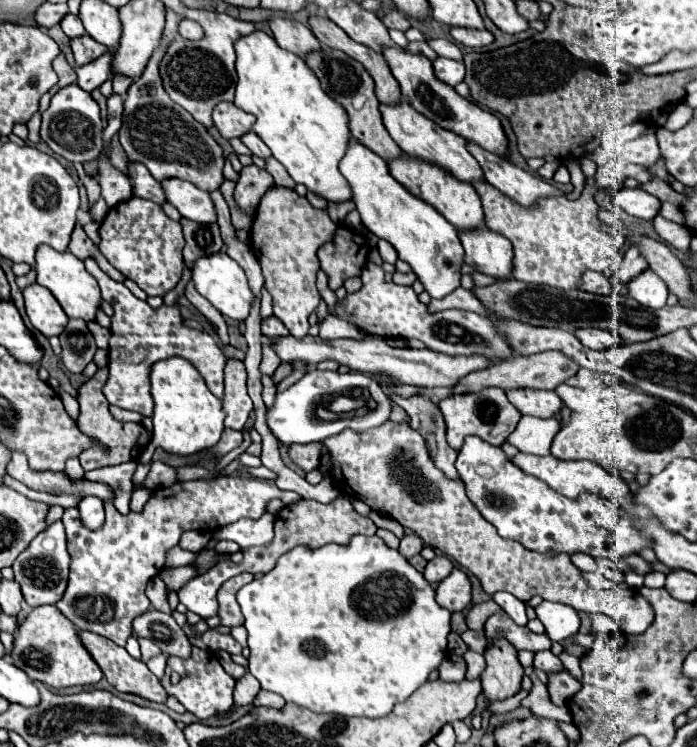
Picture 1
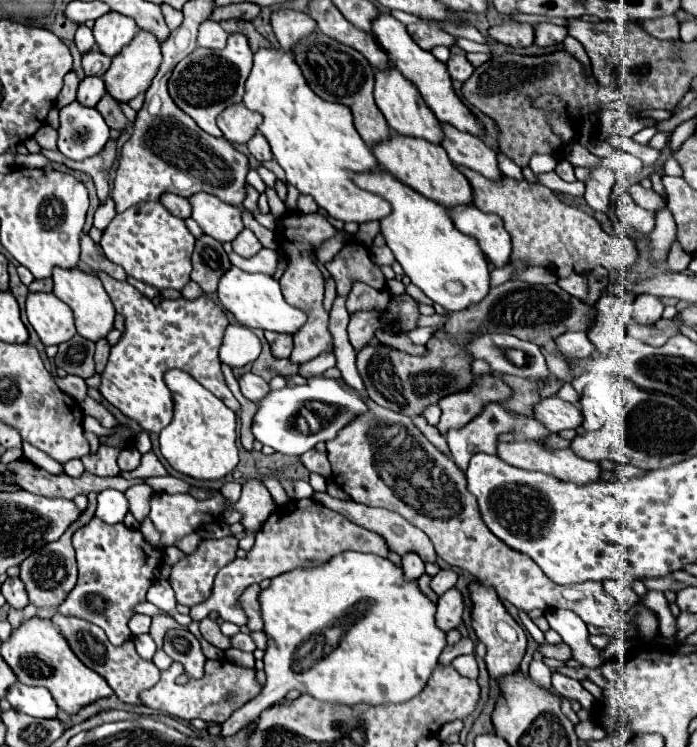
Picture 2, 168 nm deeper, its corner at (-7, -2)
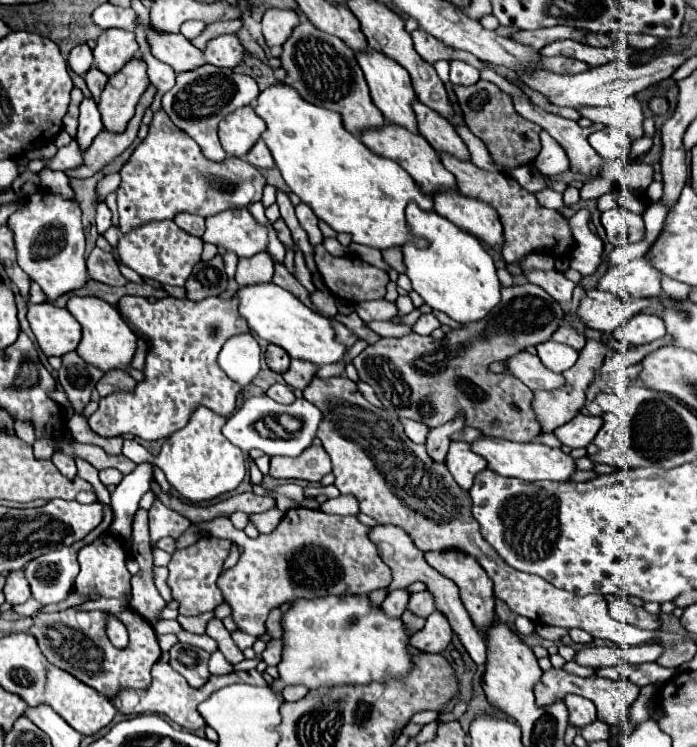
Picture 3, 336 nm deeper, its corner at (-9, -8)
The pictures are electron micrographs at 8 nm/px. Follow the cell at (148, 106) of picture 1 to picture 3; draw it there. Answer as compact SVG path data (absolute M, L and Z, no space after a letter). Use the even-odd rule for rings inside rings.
M163 110L155 114L147 138L121 168L121 178L123 182L117 190L121 234L153 220L173 220L181 212L207 218L229 208L259 202L267 184L261 172L241 158L229 156L223 162L205 160L199 146L187 134L179 132ZM163 126L171 128L171 132L165 132Z

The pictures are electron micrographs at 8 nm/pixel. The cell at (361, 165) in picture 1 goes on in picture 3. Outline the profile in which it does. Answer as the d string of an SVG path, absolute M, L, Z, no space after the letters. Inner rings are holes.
M417 204L407 206L407 222L413 234L431 242L431 246L425 250L419 250L411 244L401 248L413 290L433 310L445 312L459 324L483 320L501 302L501 282L497 278L491 254L481 246L475 236L457 228L453 222L439 216L437 212L419 210Z

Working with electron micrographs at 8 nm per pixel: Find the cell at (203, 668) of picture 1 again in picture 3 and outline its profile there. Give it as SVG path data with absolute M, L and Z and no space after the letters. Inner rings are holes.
M157 662L153 668L151 668L151 686L147 690L135 690L135 694L139 696L139 702L133 706L133 708L121 708L121 698L119 694L111 700L115 704L115 708L121 712L121 714L161 714L161 716L167 716L169 720L173 720L175 724L179 724L181 728L187 728L187 730L197 730L197 728L205 728L205 722L203 718L199 718L199 712L197 712L197 706L207 700L207 696L211 696L211 692L227 686L227 684L237 684L237 682L245 682L245 684L253 684L253 686L267 686L265 678L257 672L257 670L249 670L249 672L231 672L227 676L211 676L209 682L205 686L201 686L199 690L187 686L185 678L175 672L167 662Z

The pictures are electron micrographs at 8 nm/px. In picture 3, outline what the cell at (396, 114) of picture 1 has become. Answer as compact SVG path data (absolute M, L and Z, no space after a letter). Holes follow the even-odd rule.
M363 50L357 52L357 62L363 70L363 76L369 84L371 90L371 98L375 102L375 106L383 112L383 116L399 126L405 126L411 132L417 132L417 122L413 118L413 110L411 110L411 102L415 100L415 92L411 86L411 78L407 74L407 70L403 66L399 66L395 60L383 56L379 50Z

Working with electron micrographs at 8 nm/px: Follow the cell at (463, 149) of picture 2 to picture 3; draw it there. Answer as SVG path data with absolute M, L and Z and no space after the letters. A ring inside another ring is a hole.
M415 100L411 106L415 110L419 134L433 146L433 150L449 152L449 154L453 154L453 156L457 156L461 160L469 160L467 146L457 136L455 128L447 122L447 118L443 118L439 112L427 108L419 100Z

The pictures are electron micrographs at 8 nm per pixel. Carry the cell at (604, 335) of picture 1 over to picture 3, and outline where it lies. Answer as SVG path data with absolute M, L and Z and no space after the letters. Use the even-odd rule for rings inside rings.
M553 340L541 342L535 348L537 348L537 356L543 362L543 366L547 366L549 370L555 370L555 372L569 370L579 358L579 354L575 354L575 350L571 350L571 346L557 344Z

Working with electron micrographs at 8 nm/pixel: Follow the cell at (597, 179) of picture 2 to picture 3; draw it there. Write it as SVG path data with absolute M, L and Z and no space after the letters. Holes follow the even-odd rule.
M513 96L515 110L529 122L535 122L537 126L545 128L567 152L571 166L579 170L579 174L591 174L591 170L603 166L603 158L589 146L587 136L595 130L599 130L599 124L593 124L591 128L581 128L577 122L561 118L557 114L551 114L539 106L535 106L527 96Z

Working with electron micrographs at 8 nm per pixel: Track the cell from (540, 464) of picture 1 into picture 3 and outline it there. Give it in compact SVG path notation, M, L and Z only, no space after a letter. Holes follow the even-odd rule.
M481 436L475 442L471 442L471 450L487 460L487 468L495 470L501 476L513 476L527 482L537 480L569 480L569 476L575 472L573 458L565 454L561 448L549 448L541 442L511 442L495 436Z

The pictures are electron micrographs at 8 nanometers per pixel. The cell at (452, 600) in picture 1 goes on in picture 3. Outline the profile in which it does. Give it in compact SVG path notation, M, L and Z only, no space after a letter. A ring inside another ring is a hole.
M433 612L427 616L425 626L413 634L411 646L427 654L441 654L449 646L451 638L453 634L451 626L447 626L447 618L443 618L439 612Z

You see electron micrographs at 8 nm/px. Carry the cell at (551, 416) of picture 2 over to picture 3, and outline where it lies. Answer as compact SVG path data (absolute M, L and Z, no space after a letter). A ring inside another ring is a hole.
M577 414L577 418L567 422L567 426L559 426L559 430L555 430L555 436L569 448L587 448L601 426L603 418Z

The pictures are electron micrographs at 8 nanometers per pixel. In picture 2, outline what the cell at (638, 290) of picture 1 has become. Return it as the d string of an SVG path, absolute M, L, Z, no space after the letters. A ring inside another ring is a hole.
M639 294L633 302L633 318L639 324L655 324L663 314L663 302L653 294Z

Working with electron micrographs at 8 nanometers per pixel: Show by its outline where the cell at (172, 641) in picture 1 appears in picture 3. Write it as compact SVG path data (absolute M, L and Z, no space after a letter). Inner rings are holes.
M177 644L169 650L169 664L173 670L177 670L189 686L201 688L209 680L209 670L207 670L209 654L201 648L189 646L189 644Z

